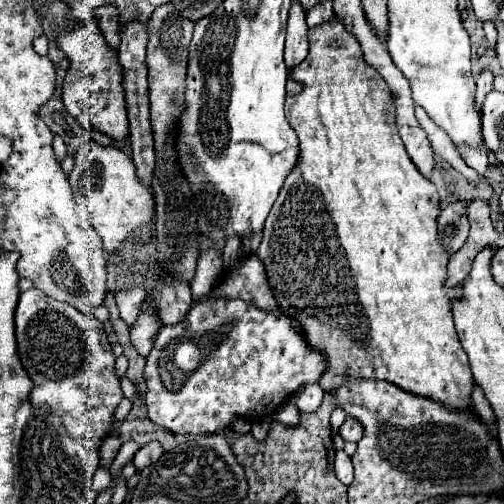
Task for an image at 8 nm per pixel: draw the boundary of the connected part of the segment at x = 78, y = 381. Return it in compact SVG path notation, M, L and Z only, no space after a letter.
M31 287L19 295L15 331L21 363L35 383L31 403L51 405L75 441L91 439L93 443L103 443L111 431L115 409L123 399L119 377L113 369L115 355L103 331L103 323Z

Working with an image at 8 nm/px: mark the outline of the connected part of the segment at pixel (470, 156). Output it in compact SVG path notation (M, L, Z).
M461 145L459 147L459 154L462 159L465 159L465 163L477 171L481 176L485 174L488 169L488 150L486 149L472 149L471 147L465 147Z

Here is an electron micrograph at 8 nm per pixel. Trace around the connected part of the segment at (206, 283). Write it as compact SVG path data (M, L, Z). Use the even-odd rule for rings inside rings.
M207 249L199 255L199 263L197 263L197 275L191 281L191 291L193 291L193 301L199 301L201 297L205 297L205 293L211 291L213 283L219 279L223 271L223 259L221 259L221 251L217 249Z

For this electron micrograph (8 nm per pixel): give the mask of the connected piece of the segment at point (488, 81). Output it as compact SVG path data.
M483 71L477 79L477 93L475 93L475 107L477 111L481 111L481 105L485 101L485 95L493 91L493 73L491 71Z

